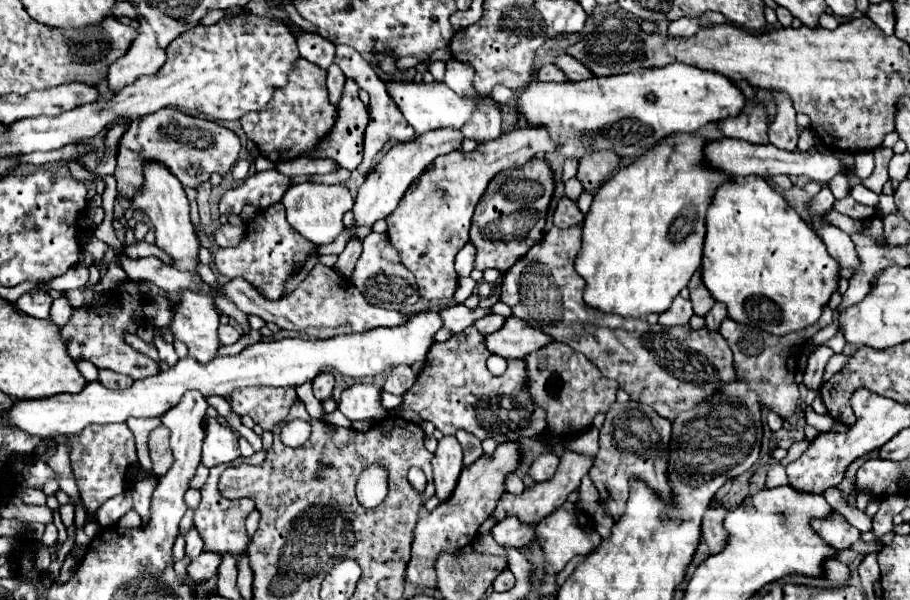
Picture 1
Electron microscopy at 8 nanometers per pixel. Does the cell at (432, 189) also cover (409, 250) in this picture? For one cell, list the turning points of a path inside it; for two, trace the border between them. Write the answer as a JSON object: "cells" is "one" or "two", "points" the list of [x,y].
{"cells":"one","points":[[406,248]]}

